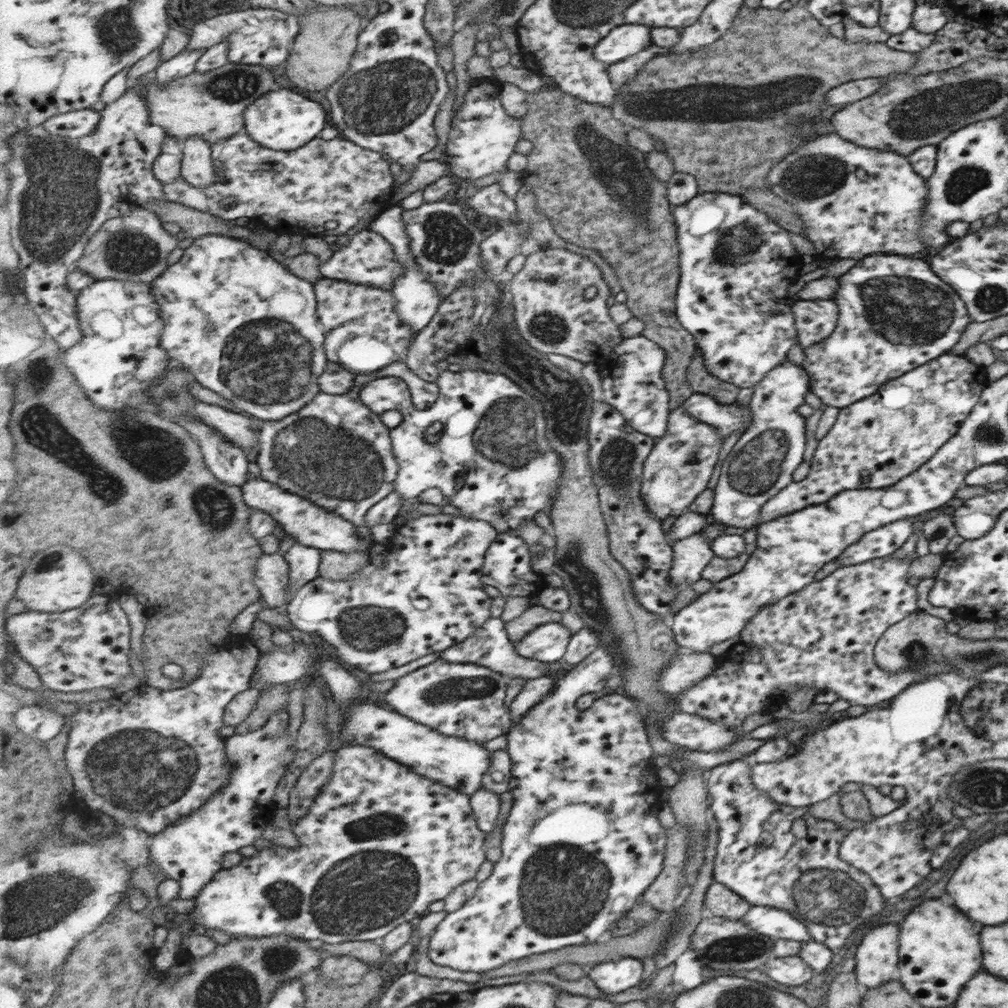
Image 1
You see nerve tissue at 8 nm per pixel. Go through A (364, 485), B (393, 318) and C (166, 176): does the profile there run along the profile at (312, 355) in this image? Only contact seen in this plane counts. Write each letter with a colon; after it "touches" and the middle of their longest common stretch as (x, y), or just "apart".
A: touches (293, 413)
B: touches (319, 323)
C: apart

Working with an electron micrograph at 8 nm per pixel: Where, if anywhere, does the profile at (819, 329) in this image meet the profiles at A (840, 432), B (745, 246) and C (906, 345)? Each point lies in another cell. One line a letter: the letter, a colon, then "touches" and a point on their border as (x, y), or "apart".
A: apart
B: touches (795, 322)
C: touches (832, 330)

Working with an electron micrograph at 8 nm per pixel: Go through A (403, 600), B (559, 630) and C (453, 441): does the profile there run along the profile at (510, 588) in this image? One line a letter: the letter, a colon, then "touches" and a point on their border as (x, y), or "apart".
A: touches (485, 558)
B: apart
C: touches (508, 532)

